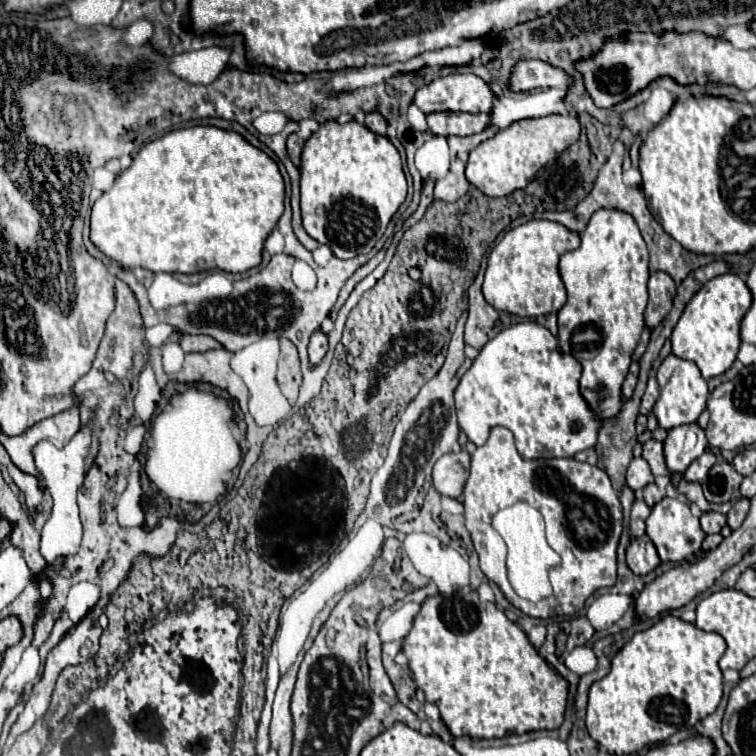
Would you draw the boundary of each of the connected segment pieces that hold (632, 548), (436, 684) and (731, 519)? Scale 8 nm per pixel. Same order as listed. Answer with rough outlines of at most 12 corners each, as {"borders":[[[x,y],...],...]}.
{"borders":[[[648,536],[634,538],[626,562],[634,574],[646,576],[660,564]],[[476,590],[402,642],[452,736],[556,730],[568,682]],[[740,500],[728,512],[728,526],[732,530],[744,522],[750,500]]]}

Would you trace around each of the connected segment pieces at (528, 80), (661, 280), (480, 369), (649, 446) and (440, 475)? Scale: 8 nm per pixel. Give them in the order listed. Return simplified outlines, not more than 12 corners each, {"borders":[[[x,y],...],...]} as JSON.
{"borders":[[[542,60],[514,66],[516,92],[538,86],[568,90],[572,78]],[[666,272],[650,274],[644,312],[656,328],[672,308],[676,284]],[[530,320],[480,350],[460,430],[494,426],[524,460],[572,458],[600,428],[578,360]],[[644,442],[642,458],[654,476],[668,474],[662,442]],[[450,452],[434,464],[438,494],[458,500],[470,456]]]}

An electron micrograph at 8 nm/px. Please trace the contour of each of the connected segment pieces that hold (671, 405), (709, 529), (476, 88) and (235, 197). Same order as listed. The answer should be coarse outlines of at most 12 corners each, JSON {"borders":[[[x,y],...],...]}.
{"borders":[[[674,354],[658,368],[658,426],[696,422],[708,384]],[[704,512],[700,524],[706,534],[716,534],[726,526],[720,512]],[[474,74],[422,86],[424,112],[490,112],[494,94]],[[172,130],[92,206],[124,268],[246,272],[284,212],[278,164]]]}

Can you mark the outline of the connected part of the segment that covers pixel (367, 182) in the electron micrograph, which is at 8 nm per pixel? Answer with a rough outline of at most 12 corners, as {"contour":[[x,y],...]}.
{"contour":[[322,124],[302,150],[306,232],[368,254],[406,198],[394,144]]}

